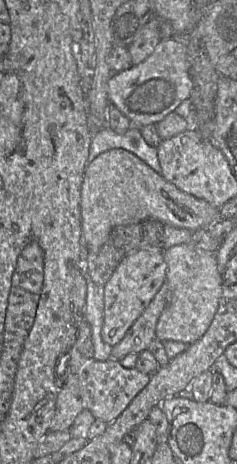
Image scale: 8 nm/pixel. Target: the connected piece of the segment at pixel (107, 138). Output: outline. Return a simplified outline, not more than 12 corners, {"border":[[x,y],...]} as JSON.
{"border":[[112,103],[92,137],[87,165],[110,149],[127,150],[161,174],[157,148]]}

